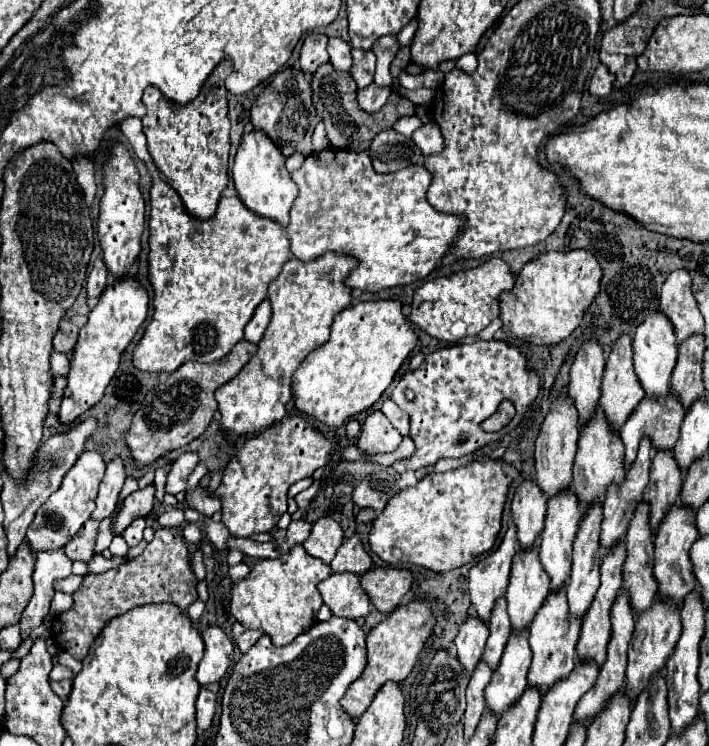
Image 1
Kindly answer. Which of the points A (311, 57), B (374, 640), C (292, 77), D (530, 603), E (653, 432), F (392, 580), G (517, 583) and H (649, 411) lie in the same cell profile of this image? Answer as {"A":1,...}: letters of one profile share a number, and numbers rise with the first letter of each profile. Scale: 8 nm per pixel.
{"A":1,"B":2,"C":3,"D":4,"E":5,"F":6,"G":4,"H":5}

